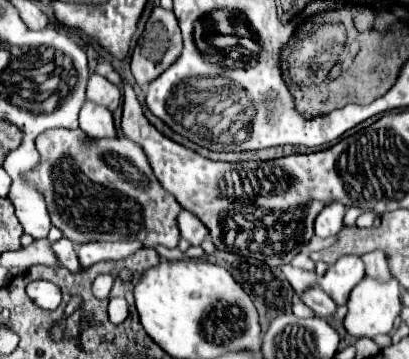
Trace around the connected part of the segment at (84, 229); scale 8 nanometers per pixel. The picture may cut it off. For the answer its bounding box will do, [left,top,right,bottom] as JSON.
[29,129,181,247]

